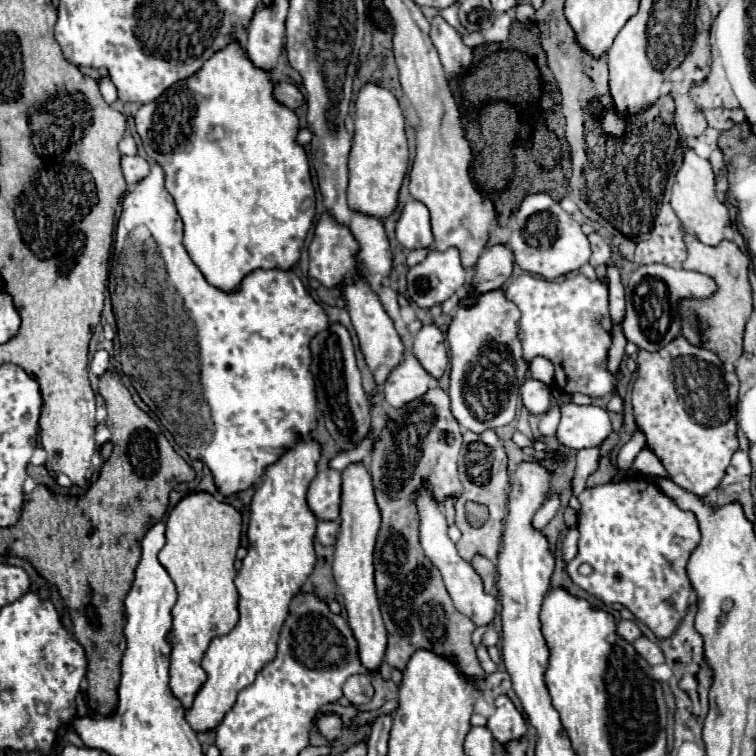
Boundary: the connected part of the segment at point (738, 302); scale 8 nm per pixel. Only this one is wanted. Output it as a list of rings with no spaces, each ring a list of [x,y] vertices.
[[[686,233],[684,241],[688,247],[688,257],[682,267],[710,275],[716,281],[718,291],[708,299],[700,299],[700,301],[684,299],[680,303],[682,335],[692,345],[714,351],[726,367],[734,367],[734,363],[742,357],[744,325],[752,315],[752,289],[750,289],[750,281],[748,281],[748,263],[750,261],[736,247],[736,243],[726,241],[726,239],[718,247],[708,247],[708,245],[700,243],[694,235]]]

